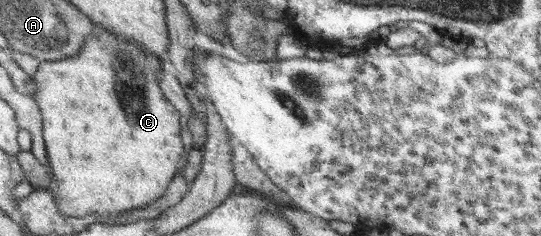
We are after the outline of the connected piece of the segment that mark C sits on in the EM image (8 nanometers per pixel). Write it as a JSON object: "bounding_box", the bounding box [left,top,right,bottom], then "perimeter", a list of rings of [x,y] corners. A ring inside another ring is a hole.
{"bounding_box":[32,26,183,217],"perimeter":[[[96,26],[97,36],[87,39],[85,47],[77,57],[64,58],[55,62],[41,61],[37,72],[32,77],[36,83],[37,93],[32,98],[35,100],[37,107],[42,115],[43,142],[49,167],[52,169],[52,181],[58,185],[57,191],[52,191],[57,199],[59,210],[67,217],[83,217],[87,214],[99,215],[99,217],[119,217],[121,213],[131,212],[133,209],[143,208],[145,205],[154,204],[159,197],[165,196],[169,190],[169,185],[174,181],[173,176],[177,172],[177,158],[183,152],[181,144],[181,118],[179,112],[173,108],[174,104],[163,94],[159,83],[159,74],[163,70],[162,60],[153,54],[146,54],[144,48],[139,48],[138,44],[130,42],[123,36],[116,36],[111,31]]]}

